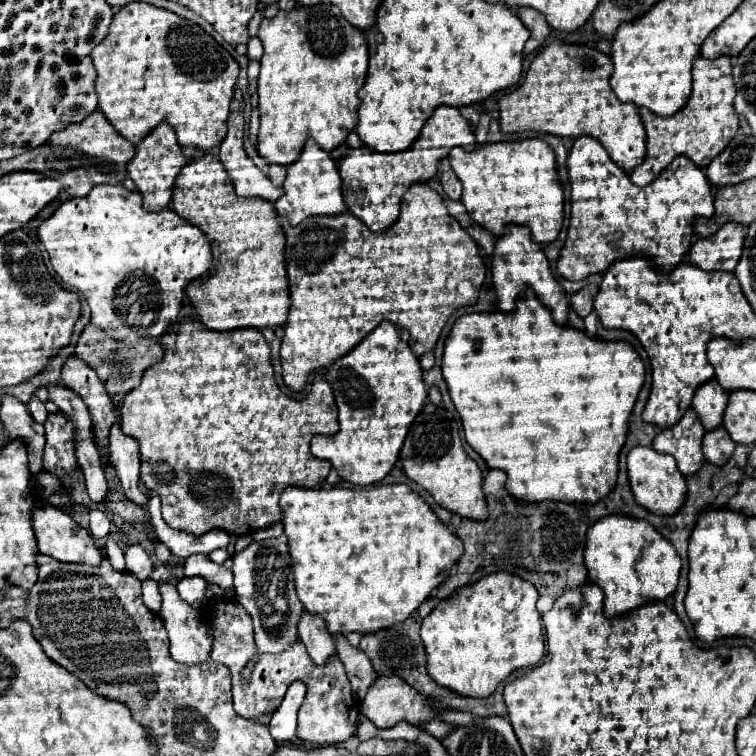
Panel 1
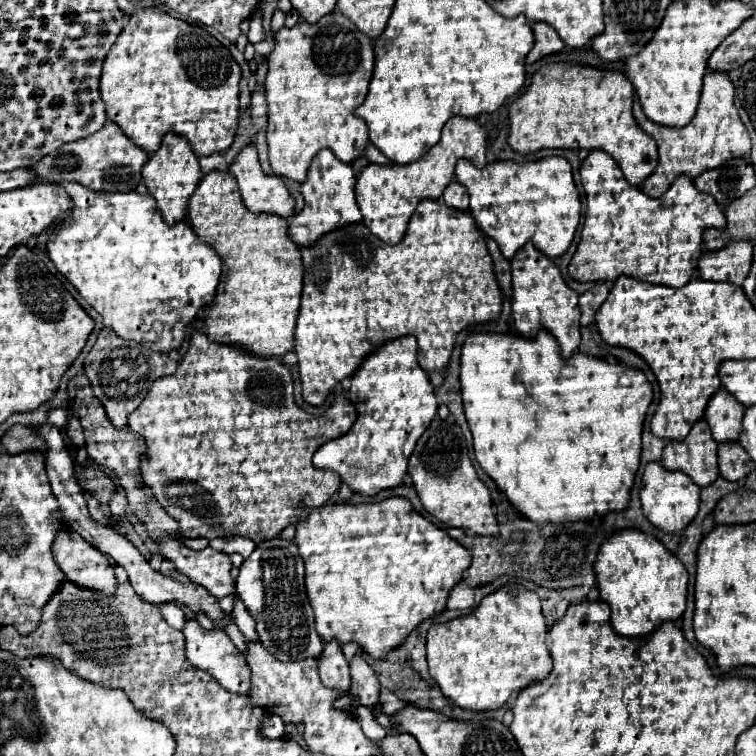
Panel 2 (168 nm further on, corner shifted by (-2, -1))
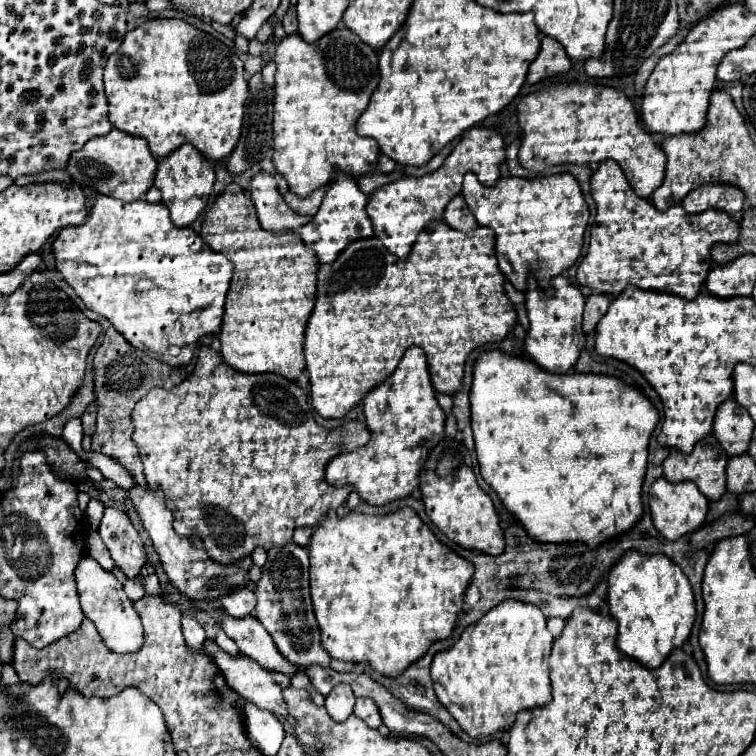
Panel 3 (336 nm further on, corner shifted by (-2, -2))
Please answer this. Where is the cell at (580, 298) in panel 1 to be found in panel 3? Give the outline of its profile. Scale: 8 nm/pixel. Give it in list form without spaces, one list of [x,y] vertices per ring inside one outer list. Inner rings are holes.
[[[591,294],[585,300],[585,312],[583,312],[583,332],[589,334],[595,330],[599,318],[607,312],[611,298],[605,294]]]

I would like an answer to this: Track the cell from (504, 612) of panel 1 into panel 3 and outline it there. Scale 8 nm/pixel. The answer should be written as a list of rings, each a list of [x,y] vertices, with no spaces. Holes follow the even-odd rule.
[[[503,600],[477,624],[467,626],[451,648],[435,654],[431,664],[435,694],[471,738],[511,728],[519,710],[551,702],[551,644],[553,636],[535,604]]]

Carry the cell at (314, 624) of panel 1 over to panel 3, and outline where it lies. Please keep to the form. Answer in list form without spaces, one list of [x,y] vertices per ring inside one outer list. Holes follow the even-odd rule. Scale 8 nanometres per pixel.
[[[345,684],[335,686],[325,698],[325,708],[331,714],[331,718],[335,718],[337,722],[343,722],[343,718],[353,714],[353,706],[355,706],[355,694],[351,686]]]

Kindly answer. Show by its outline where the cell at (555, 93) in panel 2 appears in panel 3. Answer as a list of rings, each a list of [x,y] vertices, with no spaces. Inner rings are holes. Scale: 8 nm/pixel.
[[[557,82],[549,84],[543,90],[537,90],[533,94],[527,94],[521,98],[517,106],[517,120],[523,130],[523,142],[519,148],[519,162],[523,168],[533,172],[543,172],[547,166],[553,164],[599,164],[607,158],[615,160],[629,182],[629,186],[637,192],[641,198],[649,198],[655,188],[661,186],[663,174],[665,174],[665,154],[663,150],[653,142],[653,136],[641,126],[637,120],[635,106],[631,100],[613,86],[593,86],[593,84],[581,84],[581,82]]]

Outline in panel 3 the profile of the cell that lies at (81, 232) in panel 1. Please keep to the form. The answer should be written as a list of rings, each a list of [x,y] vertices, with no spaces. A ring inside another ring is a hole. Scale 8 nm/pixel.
[[[95,194],[91,198],[91,210],[89,210],[89,218],[85,224],[81,226],[71,226],[71,228],[63,228],[59,232],[59,236],[55,238],[53,242],[53,256],[55,256],[55,264],[57,264],[57,270],[61,272],[61,276],[65,278],[65,282],[75,290],[75,294],[83,300],[83,304],[97,312],[99,316],[107,318],[117,332],[121,332],[125,336],[125,340],[139,348],[139,350],[149,350],[149,352],[155,352],[157,356],[161,356],[163,362],[167,364],[173,364],[173,366],[183,366],[187,364],[191,358],[193,358],[193,350],[195,350],[195,344],[201,336],[205,334],[213,334],[213,332],[219,332],[219,326],[221,326],[221,318],[224,314],[224,305],[229,290],[229,282],[231,282],[231,276],[233,276],[233,264],[227,260],[227,256],[223,256],[221,252],[215,252],[211,250],[203,240],[201,236],[193,230],[193,228],[179,228],[171,222],[169,214],[167,214],[167,206],[163,206],[163,202],[159,204],[151,204],[151,202],[145,202],[145,200],[135,200],[135,202],[119,202],[111,196],[103,196],[103,194]],[[169,348],[175,348],[175,354],[169,352]]]

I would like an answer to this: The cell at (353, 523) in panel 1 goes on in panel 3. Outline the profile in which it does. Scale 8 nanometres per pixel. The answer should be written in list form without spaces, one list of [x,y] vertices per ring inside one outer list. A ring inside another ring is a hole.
[[[401,508],[397,512],[389,512],[389,514],[379,514],[379,516],[369,516],[369,514],[359,514],[359,512],[349,512],[343,518],[337,516],[325,516],[321,520],[321,524],[315,528],[315,532],[311,534],[309,540],[309,558],[311,558],[311,600],[313,600],[313,610],[317,616],[317,624],[321,630],[321,642],[323,648],[329,652],[331,658],[337,660],[347,660],[347,662],[361,662],[361,664],[369,664],[371,668],[375,668],[379,674],[385,676],[395,676],[401,674],[411,662],[415,662],[415,658],[421,658],[427,652],[427,646],[435,640],[447,638],[455,626],[457,614],[463,610],[463,594],[473,578],[473,564],[459,556],[457,552],[453,552],[451,548],[447,548],[445,544],[441,544],[435,534],[429,530],[427,524],[423,524],[423,520],[415,514],[413,508]]]

